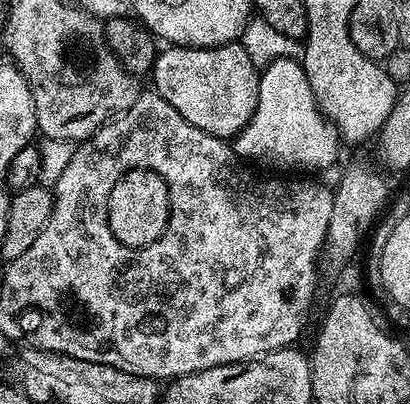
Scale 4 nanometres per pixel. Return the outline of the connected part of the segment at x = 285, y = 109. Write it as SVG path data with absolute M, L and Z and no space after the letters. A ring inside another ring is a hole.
M278 59L262 68L257 109L233 139L236 156L243 161L256 159L279 171L327 171L338 161L339 147L339 133L315 106L302 66L293 59ZM295 98L299 98L300 104L291 103Z

